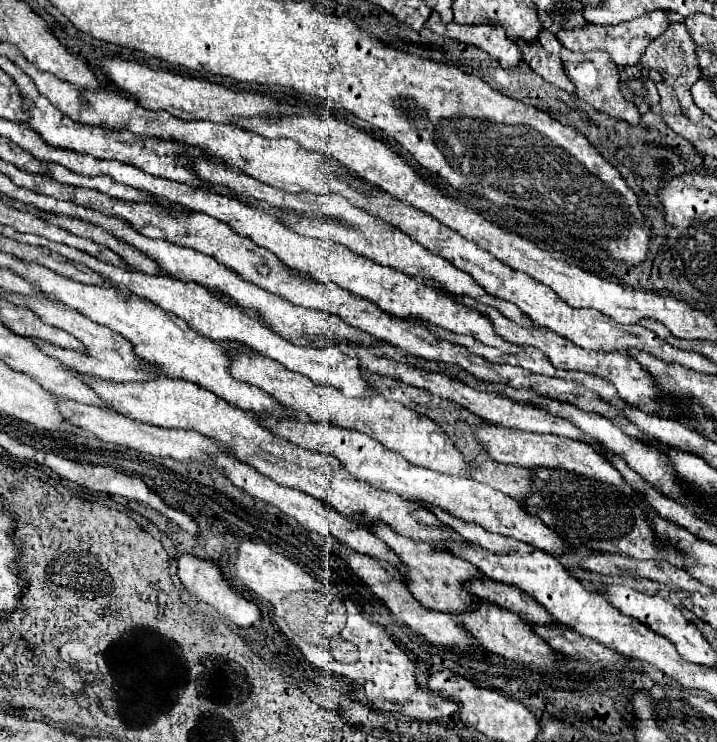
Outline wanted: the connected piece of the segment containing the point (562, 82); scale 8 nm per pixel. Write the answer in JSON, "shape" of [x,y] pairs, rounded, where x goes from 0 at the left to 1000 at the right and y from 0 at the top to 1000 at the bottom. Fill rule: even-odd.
{"shape":[[[729,58],[727,63],[729,71],[729,82],[749,98],[755,101],[760,109],[777,115],[785,123],[802,125],[802,115],[794,109],[794,104],[785,96],[782,80],[780,74],[766,74],[757,69],[755,58]]]}

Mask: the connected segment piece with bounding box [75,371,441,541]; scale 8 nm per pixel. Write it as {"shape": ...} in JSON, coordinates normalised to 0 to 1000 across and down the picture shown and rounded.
{"shape":[[[107,500],[105,505],[113,508],[158,554],[219,575],[275,581],[317,602],[325,616],[353,629],[364,640],[381,646],[395,656],[417,659],[450,678],[459,678],[487,699],[495,699],[498,691],[509,694],[517,702],[531,699],[556,721],[573,724],[579,729],[601,729],[598,716],[615,710],[615,705],[609,705],[609,697],[596,686],[582,683],[582,678],[565,678],[565,673],[554,673],[554,667],[548,667],[545,662],[526,662],[523,656],[515,656],[515,651],[498,648],[481,635],[478,624],[470,616],[420,605],[400,592],[381,586],[370,575],[364,575],[353,565],[353,559],[342,557],[328,546],[319,546],[308,535],[300,535],[300,530],[275,522],[272,516],[252,516],[252,511],[230,511],[230,505],[191,516],[158,516],[152,511],[135,511],[127,505],[113,505]]]}

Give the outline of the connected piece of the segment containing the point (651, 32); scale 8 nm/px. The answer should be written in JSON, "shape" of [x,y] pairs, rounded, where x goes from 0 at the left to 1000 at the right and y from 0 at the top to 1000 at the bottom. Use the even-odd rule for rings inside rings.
{"shape":[[[916,12],[916,15],[908,15],[908,18],[900,18],[883,28],[872,28],[861,34],[835,34],[821,31],[810,39],[799,39],[799,42],[791,42],[791,39],[782,39],[777,44],[777,53],[785,63],[796,66],[796,69],[827,69],[827,66],[838,66],[838,69],[847,69],[852,74],[852,80],[861,85],[861,88],[888,88],[891,85],[891,77],[900,71],[900,63],[916,50],[922,47],[927,39],[933,36],[933,26],[927,20],[927,15]]]}

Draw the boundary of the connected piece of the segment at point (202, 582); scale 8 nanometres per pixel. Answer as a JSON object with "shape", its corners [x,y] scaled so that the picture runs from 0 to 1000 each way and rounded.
{"shape":[[[252,748],[250,751],[250,780],[255,786],[255,791],[269,799],[275,807],[297,815],[311,832],[317,832],[322,840],[328,840],[331,845],[350,845],[358,834],[364,834],[364,823],[356,813],[344,810],[342,805],[336,805],[331,796],[325,796],[319,791],[319,786],[311,780],[308,767],[300,756],[294,753],[278,753],[272,748]]]}

